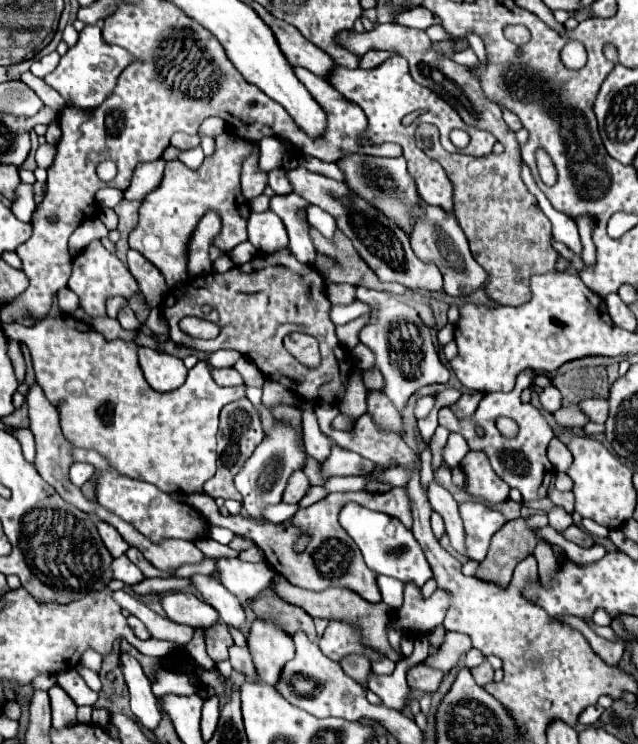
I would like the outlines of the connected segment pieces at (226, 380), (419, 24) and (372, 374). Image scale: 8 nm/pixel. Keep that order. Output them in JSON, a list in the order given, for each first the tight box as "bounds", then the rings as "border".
[{"bounds":[212,368,242,386],"border":[[[222,368],[222,370],[212,370],[212,378],[218,386],[238,386],[242,384],[242,376],[234,368]]]},{"bounds":[392,6,438,30],"border":[[[420,6],[394,12],[392,20],[398,24],[404,24],[404,26],[414,26],[414,28],[422,28],[422,30],[426,30],[430,24],[438,24],[438,18],[430,10],[420,8]]]},{"bounds":[363,369,384,391],"border":[[[377,369],[364,371],[363,382],[368,390],[382,391],[384,387],[384,378]]]}]

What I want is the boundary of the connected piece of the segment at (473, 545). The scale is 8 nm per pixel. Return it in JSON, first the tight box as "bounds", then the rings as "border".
{"bounds":[460,500,506,562],"border":[[[476,500],[460,504],[460,514],[466,530],[468,558],[482,562],[482,558],[486,558],[488,554],[492,536],[504,526],[506,518],[498,510]]]}

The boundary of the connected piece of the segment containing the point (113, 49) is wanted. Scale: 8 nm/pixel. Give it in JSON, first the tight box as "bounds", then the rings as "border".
{"bounds":[44,26,130,108],"border":[[[86,26],[80,32],[78,42],[68,48],[60,58],[60,64],[54,72],[44,76],[44,82],[50,84],[66,100],[66,106],[76,108],[98,108],[116,88],[120,72],[130,64],[130,54],[120,46],[112,46],[102,40],[102,30],[98,26]]]}

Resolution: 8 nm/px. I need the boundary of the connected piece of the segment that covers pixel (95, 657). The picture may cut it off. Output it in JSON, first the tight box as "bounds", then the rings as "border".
{"bounds":[80,650,102,672],"border":[[[88,650],[88,652],[82,656],[82,660],[80,660],[80,666],[90,668],[90,670],[94,670],[94,672],[100,672],[100,664],[102,664],[102,656],[100,656],[98,652],[94,652],[94,650]]]}

